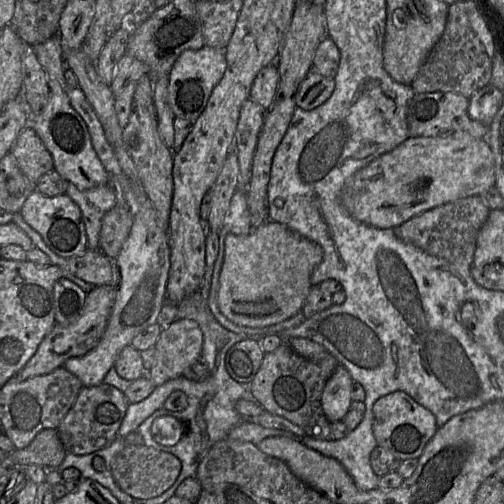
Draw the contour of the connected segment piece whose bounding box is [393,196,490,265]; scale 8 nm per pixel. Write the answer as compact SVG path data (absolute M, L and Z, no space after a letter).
M469 196L427 210L395 227L393 231L398 239L430 255L456 264L472 265L477 236L489 213L490 208L485 200L480 196Z

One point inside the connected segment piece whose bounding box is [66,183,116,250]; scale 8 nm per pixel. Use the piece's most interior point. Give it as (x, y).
(94, 203)

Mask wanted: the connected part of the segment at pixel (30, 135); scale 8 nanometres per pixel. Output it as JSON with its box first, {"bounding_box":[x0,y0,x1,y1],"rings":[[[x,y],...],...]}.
{"bounding_box":[11,127,54,184],"rings":[[[31,127],[21,131],[11,149],[11,154],[22,174],[34,184],[44,174],[54,169],[50,152]]]}

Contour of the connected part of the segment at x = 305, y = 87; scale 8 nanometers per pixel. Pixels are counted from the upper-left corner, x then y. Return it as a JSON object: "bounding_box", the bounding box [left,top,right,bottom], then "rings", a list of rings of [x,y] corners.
{"bounding_box":[295,68,334,111],"rings":[[[311,68],[295,93],[295,105],[305,111],[313,110],[331,96],[334,88],[334,77],[322,76]]]}

